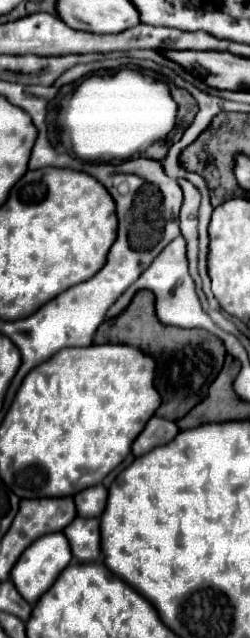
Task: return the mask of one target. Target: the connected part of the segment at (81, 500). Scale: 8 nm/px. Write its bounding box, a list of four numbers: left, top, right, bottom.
[73,485,107,517]

